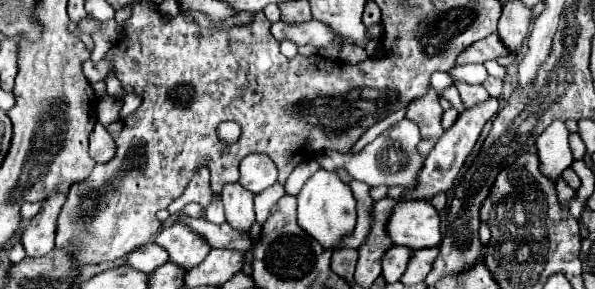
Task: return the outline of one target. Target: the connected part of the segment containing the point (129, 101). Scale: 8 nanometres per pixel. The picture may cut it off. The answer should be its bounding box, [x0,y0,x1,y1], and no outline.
[120,93,142,119]

